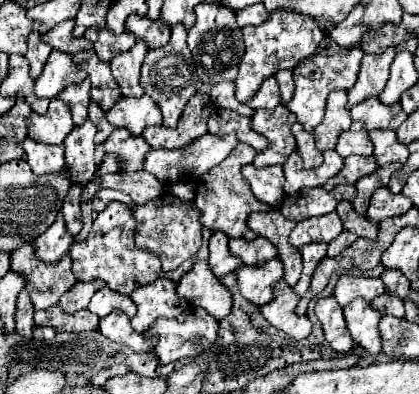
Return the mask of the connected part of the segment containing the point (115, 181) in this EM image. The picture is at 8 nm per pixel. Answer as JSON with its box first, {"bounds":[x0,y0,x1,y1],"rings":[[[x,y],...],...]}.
{"bounds":[75,170,163,242],"rings":[[[141,170],[139,174],[105,174],[105,176],[95,176],[85,188],[83,188],[83,196],[81,196],[81,212],[83,212],[83,230],[75,236],[77,242],[85,240],[91,228],[91,216],[89,216],[89,202],[93,198],[93,194],[103,188],[109,186],[113,190],[125,192],[131,196],[131,200],[135,204],[143,204],[149,202],[151,198],[157,198],[163,192],[163,184],[153,178],[151,174],[147,174],[145,170]]]}

